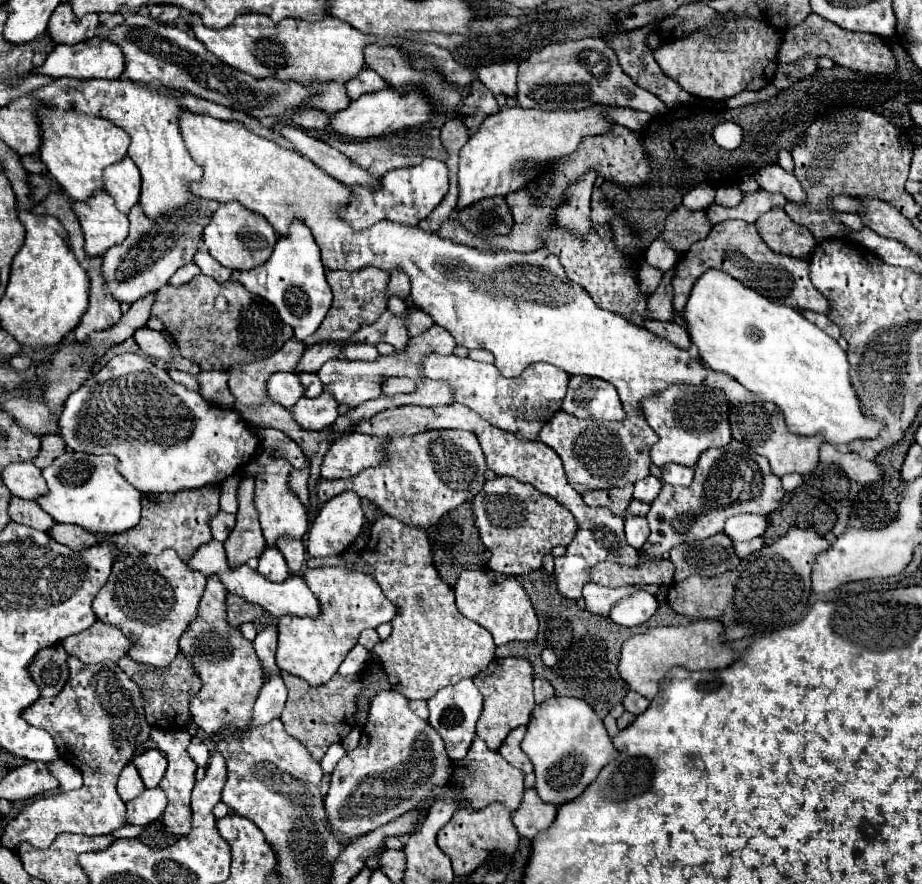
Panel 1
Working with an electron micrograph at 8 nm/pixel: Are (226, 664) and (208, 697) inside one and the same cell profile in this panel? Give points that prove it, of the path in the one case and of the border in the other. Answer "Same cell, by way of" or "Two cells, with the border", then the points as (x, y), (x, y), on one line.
Same cell, by way of (215, 679)

